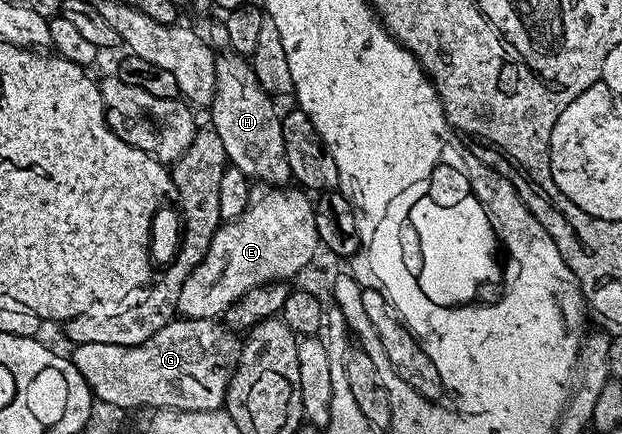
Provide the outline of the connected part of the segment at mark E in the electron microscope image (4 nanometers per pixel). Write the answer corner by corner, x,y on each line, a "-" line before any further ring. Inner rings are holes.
263,187
252,196
251,204
239,216
237,221
220,224
213,235
213,243
209,243
209,251
195,270
185,279
185,287
181,291
179,313
183,317
222,318
222,313
242,302
247,294
264,285
283,283
286,277
295,279
310,259
316,248
320,246
315,222
315,206
312,198
299,187

